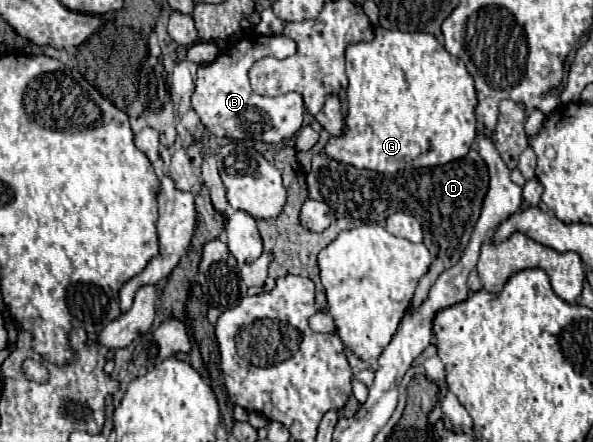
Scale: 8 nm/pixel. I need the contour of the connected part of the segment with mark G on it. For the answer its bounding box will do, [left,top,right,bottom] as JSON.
[325,29,475,173]

